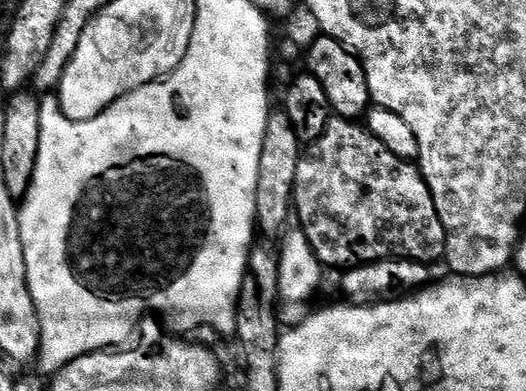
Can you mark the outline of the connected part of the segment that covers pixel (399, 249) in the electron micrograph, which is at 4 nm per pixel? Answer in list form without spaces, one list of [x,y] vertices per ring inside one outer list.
[[[333,117],[322,137],[307,144],[298,161],[292,201],[295,218],[300,218],[298,226],[306,233],[306,241],[310,241],[325,268],[347,269],[362,263],[377,263],[379,259],[412,259],[425,265],[432,265],[435,259],[443,260],[446,233],[419,166],[390,153],[390,149],[359,122]]]

